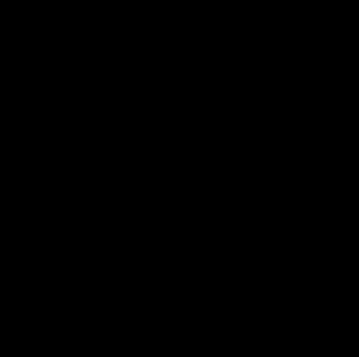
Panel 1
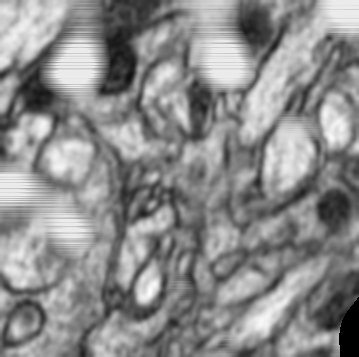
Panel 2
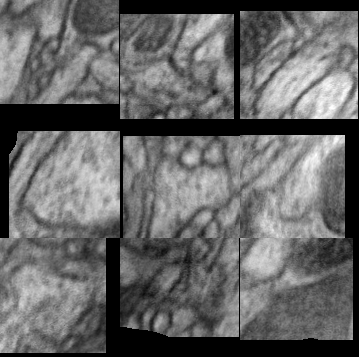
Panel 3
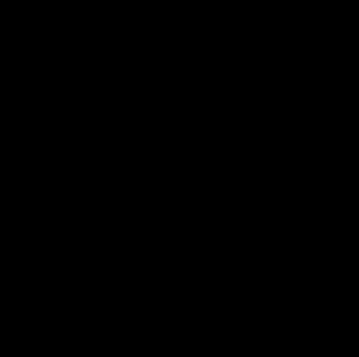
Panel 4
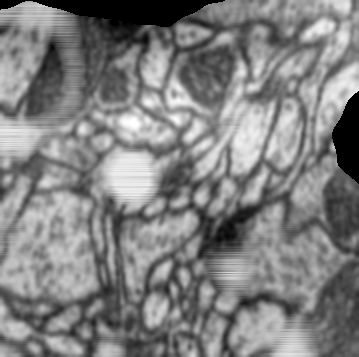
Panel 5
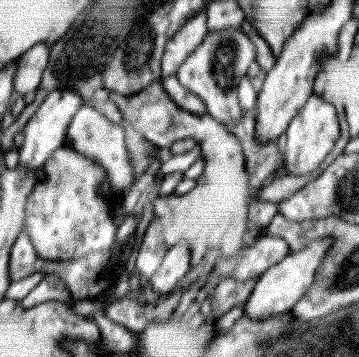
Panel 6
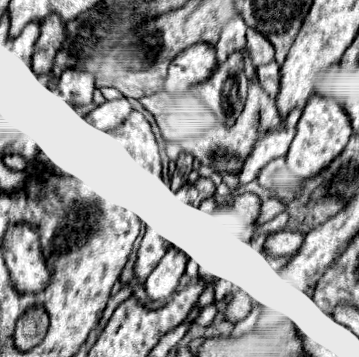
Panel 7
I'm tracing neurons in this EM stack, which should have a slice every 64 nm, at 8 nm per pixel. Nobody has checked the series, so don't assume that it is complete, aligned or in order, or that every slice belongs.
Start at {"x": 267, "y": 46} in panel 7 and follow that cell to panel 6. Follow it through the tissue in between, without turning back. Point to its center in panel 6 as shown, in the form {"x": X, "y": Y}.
{"x": 266, "y": 58}

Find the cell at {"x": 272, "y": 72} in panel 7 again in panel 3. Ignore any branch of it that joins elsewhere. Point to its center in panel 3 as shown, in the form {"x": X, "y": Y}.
{"x": 283, "y": 52}

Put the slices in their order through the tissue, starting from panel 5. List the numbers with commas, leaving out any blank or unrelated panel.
5, 3, 6, 2, 7

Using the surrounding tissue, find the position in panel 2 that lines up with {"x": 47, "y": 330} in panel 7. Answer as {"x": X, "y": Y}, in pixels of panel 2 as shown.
{"x": 41, "y": 324}

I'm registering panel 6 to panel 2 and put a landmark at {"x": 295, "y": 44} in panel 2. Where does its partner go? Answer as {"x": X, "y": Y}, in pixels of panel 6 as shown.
{"x": 317, "y": 27}

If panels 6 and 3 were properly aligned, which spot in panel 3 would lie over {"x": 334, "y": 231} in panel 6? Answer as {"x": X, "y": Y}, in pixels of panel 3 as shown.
{"x": 318, "y": 236}

